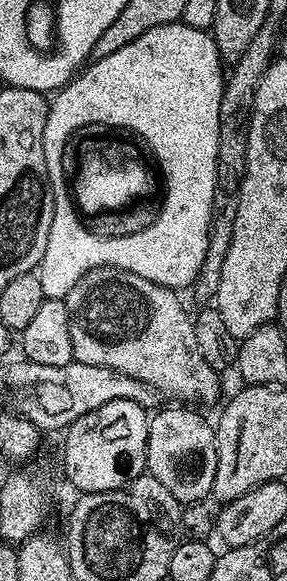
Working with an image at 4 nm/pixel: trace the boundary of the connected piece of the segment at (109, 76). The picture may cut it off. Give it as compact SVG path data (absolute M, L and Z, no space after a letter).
M181 20L171 21L168 25L150 27L150 31L138 35L138 39L126 43L126 47L118 47L114 55L95 58L91 64L59 90L48 106L46 131L42 131L40 146L46 155L49 182L65 180L64 148L81 131L89 127L115 127L129 133L137 133L142 139L146 139L148 146L156 152L156 164L162 174L160 214L153 225L148 225L137 233L124 233L121 237L103 237L100 233L91 233L80 222L81 214L67 188L53 188L50 193L46 251L40 256L38 266L44 296L48 299L67 297L74 283L82 279L82 275L98 267L130 271L134 275L142 275L142 279L150 279L150 283L184 291L187 285L189 288L195 282L202 267L202 259L206 257L208 228L212 225L220 134L220 100L224 94L226 80L226 69L221 62L218 47L209 30L195 29Z

